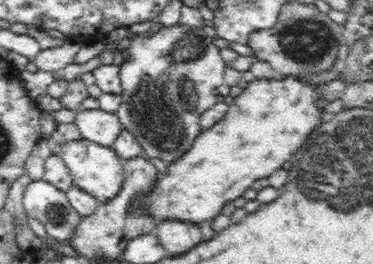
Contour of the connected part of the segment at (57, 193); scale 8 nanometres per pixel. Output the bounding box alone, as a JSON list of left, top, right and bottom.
[22,181,81,243]

